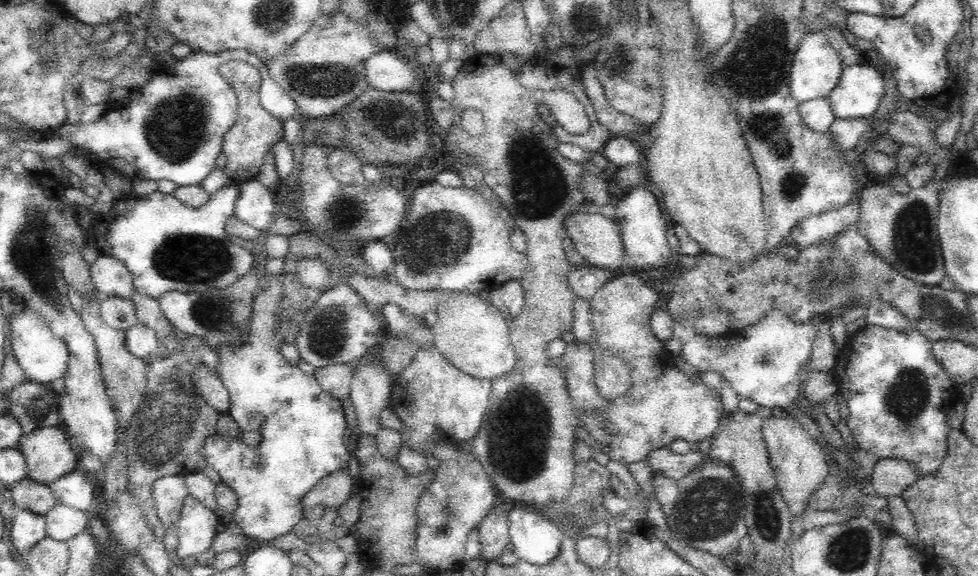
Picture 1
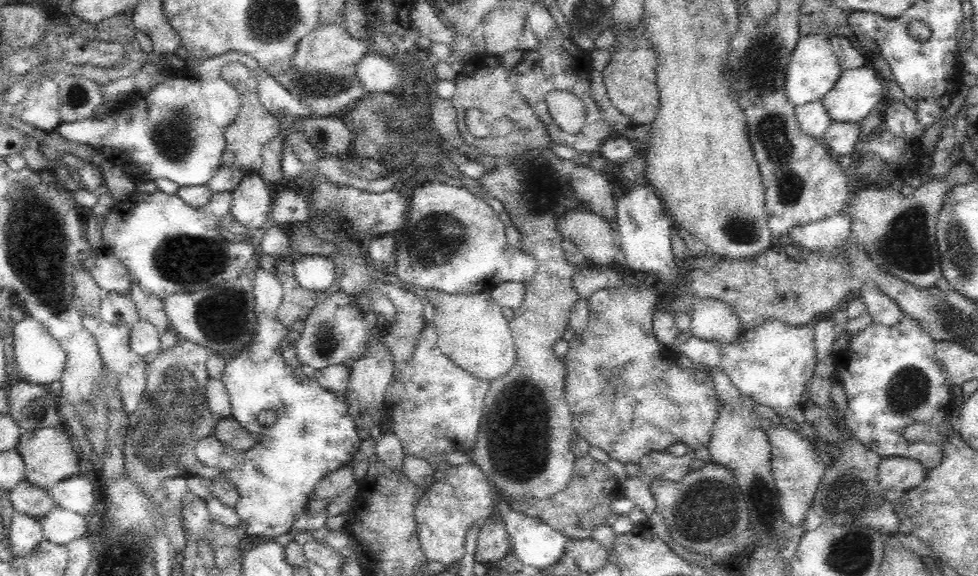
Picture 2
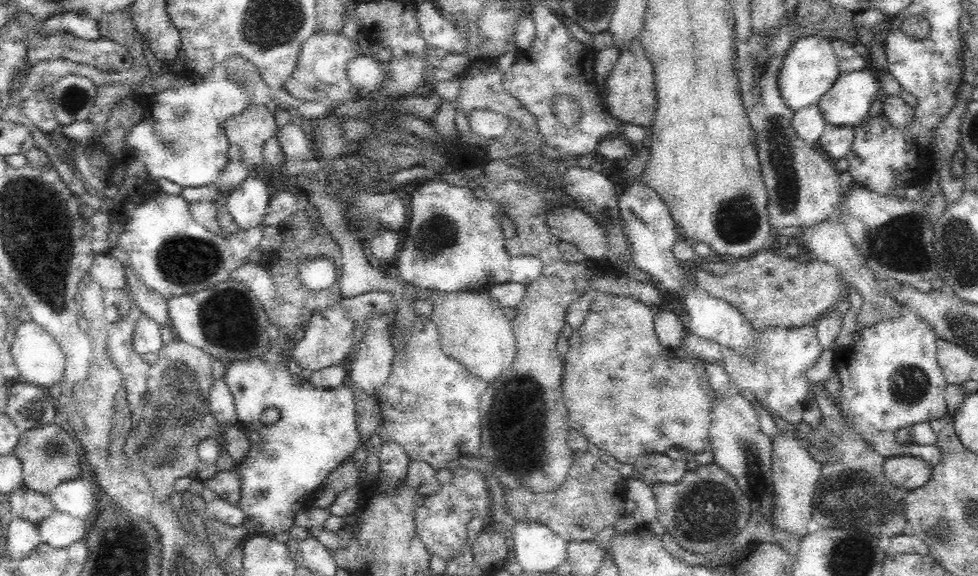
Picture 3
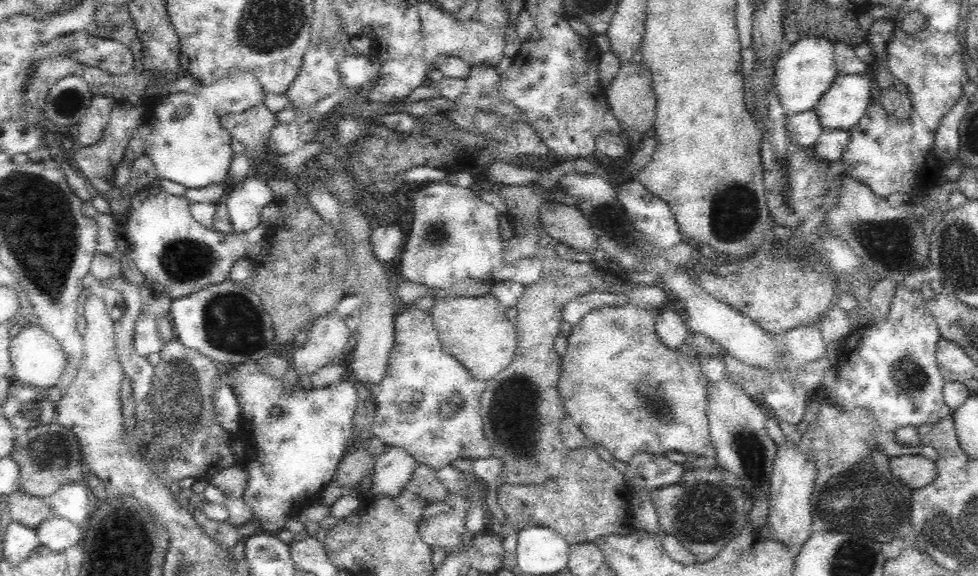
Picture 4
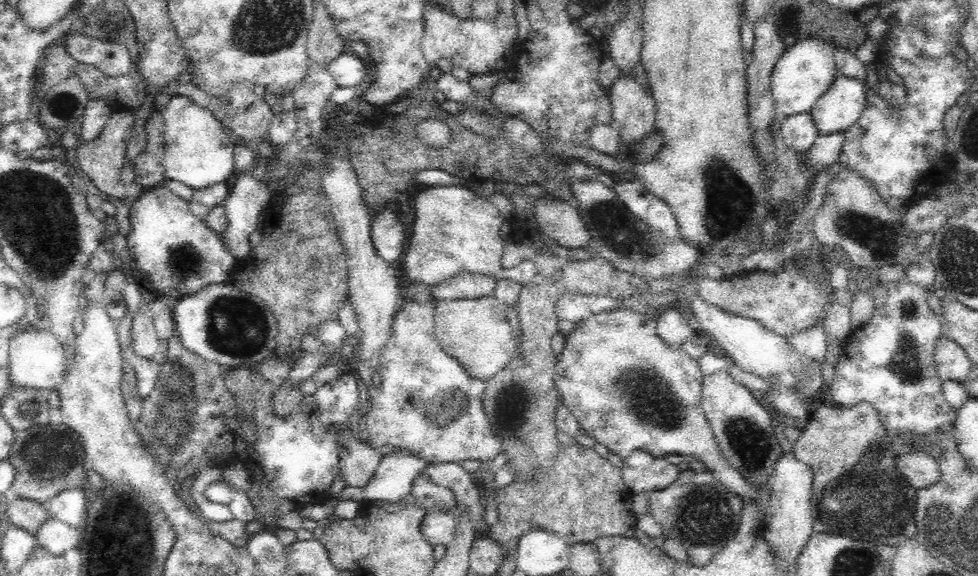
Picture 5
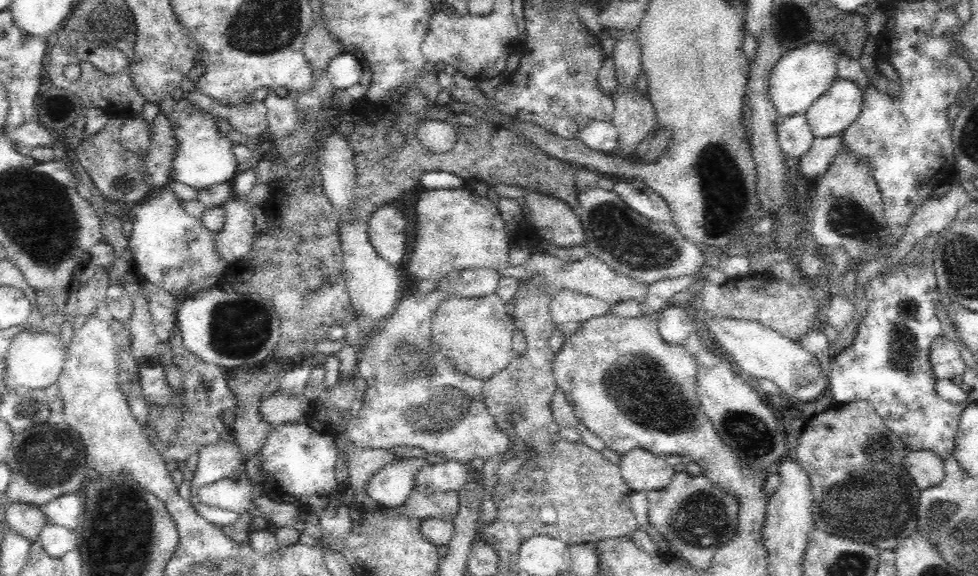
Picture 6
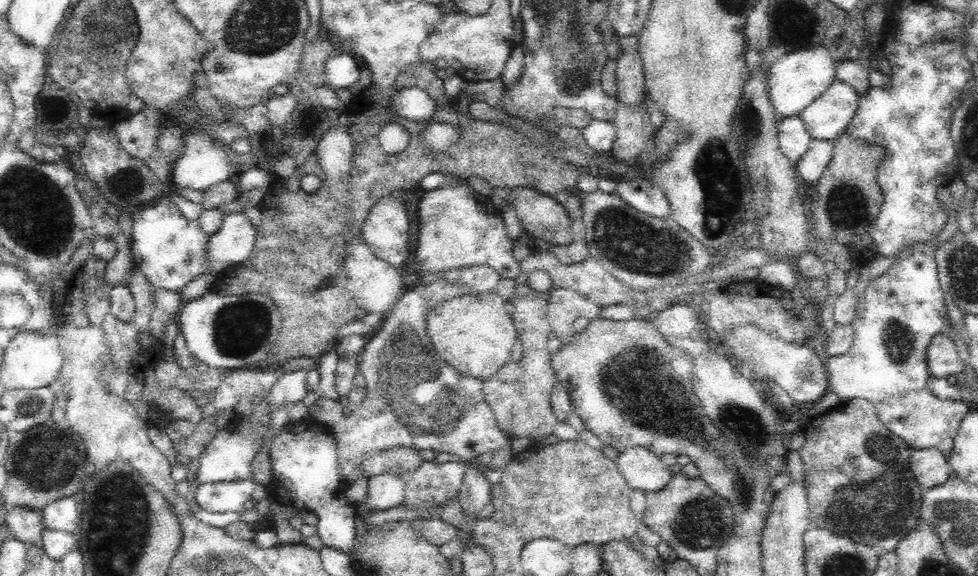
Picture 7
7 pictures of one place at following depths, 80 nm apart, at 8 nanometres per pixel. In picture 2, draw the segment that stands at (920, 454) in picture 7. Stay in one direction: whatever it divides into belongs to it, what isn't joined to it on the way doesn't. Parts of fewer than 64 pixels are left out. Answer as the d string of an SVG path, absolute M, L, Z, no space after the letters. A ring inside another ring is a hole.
M886 457L880 461L880 484L890 493L903 494L917 487L925 478L928 468L914 457Z

